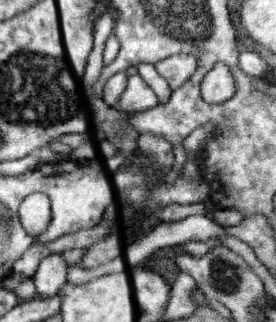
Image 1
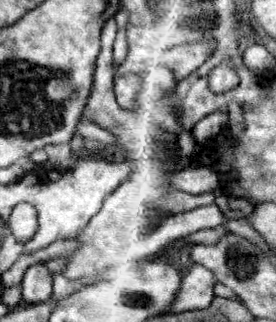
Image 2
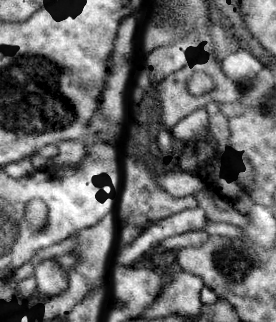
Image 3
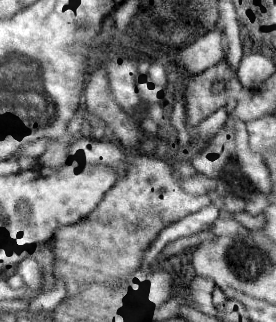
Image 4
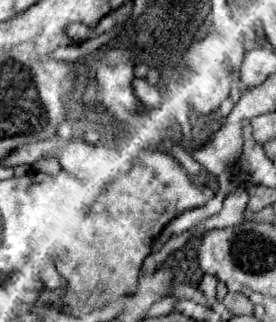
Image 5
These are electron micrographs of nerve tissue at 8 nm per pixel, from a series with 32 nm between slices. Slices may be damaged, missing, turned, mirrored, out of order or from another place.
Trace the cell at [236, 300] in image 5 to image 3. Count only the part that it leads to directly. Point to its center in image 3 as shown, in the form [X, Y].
[222, 313]

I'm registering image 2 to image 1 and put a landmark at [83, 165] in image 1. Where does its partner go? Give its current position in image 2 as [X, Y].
[66, 176]

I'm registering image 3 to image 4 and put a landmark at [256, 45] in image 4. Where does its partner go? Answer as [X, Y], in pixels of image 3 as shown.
[242, 44]

